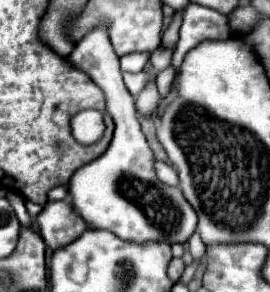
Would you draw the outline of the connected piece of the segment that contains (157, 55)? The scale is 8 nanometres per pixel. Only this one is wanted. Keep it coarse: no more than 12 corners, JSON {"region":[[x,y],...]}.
{"region":[[158,48],[152,52],[154,70],[171,65],[172,52]]}

